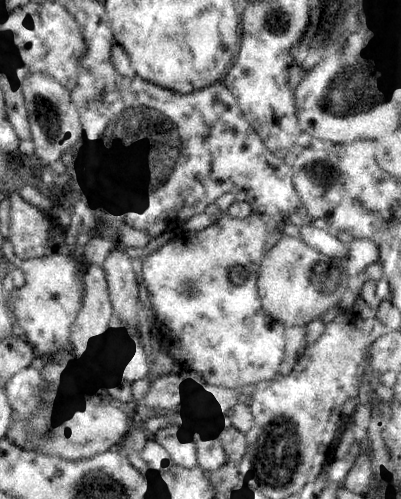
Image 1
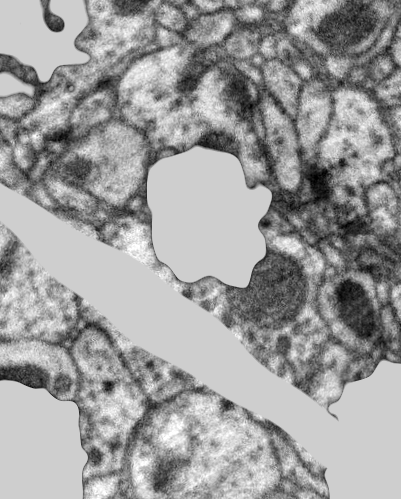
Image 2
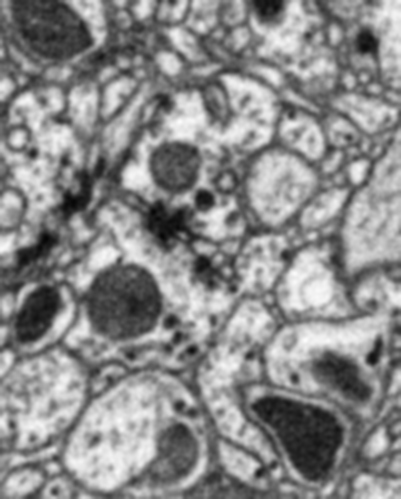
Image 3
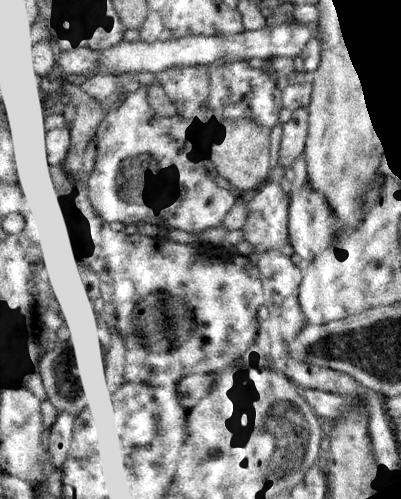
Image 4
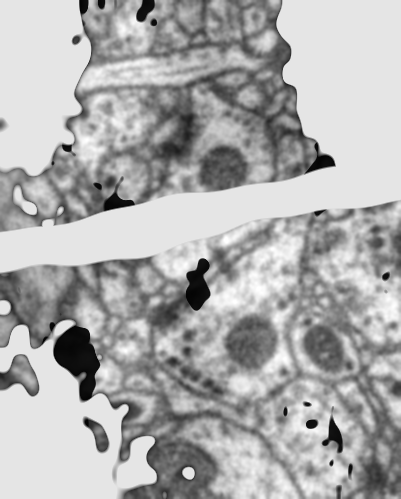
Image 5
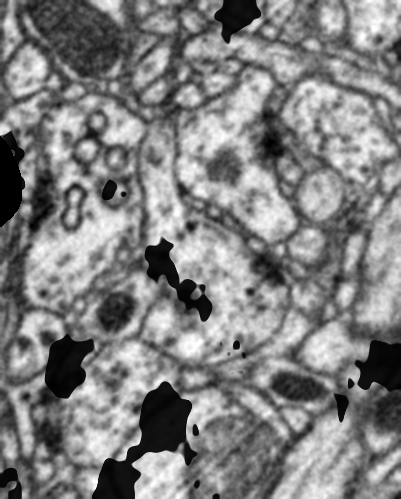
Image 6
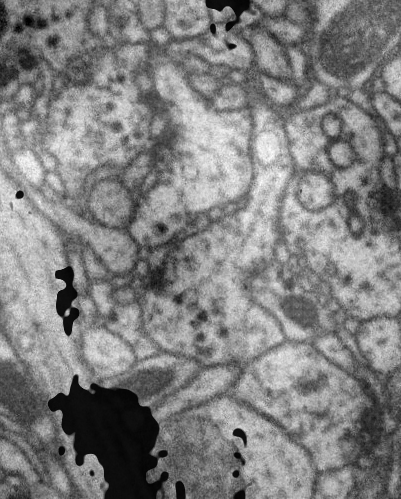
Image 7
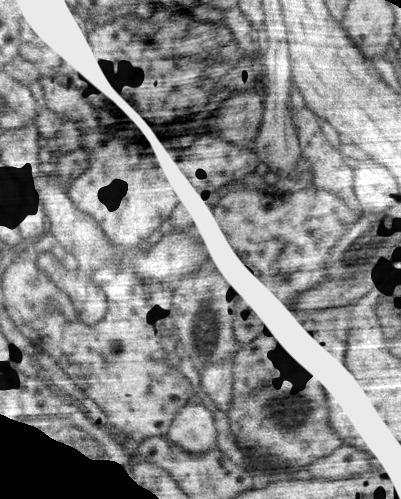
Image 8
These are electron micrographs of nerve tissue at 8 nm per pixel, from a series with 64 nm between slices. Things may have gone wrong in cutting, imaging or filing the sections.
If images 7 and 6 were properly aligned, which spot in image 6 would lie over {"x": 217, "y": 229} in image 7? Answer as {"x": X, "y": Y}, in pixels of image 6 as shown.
{"x": 211, "y": 226}

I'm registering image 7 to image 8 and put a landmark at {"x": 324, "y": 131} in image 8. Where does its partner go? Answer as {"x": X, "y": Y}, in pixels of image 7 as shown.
{"x": 83, "y": 289}

